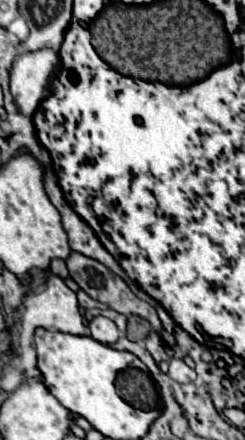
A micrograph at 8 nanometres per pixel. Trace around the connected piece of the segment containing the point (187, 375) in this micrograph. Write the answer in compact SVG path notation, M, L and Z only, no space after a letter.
M176 357L170 359L170 371L168 371L168 375L174 381L178 381L178 383L190 383L190 381L196 379L196 371L190 369L182 359L176 359Z

